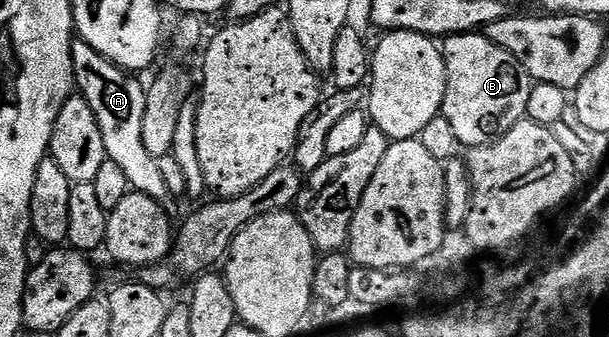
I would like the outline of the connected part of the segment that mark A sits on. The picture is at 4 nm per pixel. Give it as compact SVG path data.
M76 39L72 43L72 58L76 67L76 84L79 96L90 103L94 115L98 119L98 127L102 131L102 143L108 152L108 160L118 163L126 174L129 186L137 193L145 193L150 199L154 199L162 206L173 204L174 198L166 179L162 175L162 167L159 160L146 151L146 142L142 139L142 119L146 119L146 103L148 102L148 90L145 82L140 82L139 76L133 75L121 65L115 65L110 59L106 59L94 47L90 47L84 41Z

